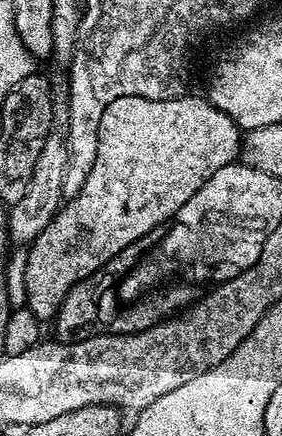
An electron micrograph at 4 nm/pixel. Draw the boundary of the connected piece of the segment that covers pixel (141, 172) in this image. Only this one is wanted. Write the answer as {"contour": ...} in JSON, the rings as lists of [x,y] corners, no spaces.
{"contour":[[[118,96],[117,99],[110,99],[106,105],[105,111],[102,112],[100,123],[97,128],[98,148],[97,155],[94,156],[93,167],[90,168],[90,174],[86,176],[85,183],[82,184],[81,190],[69,197],[67,201],[57,210],[56,215],[50,220],[50,224],[46,224],[46,228],[42,228],[42,232],[27,247],[28,259],[26,260],[25,272],[25,288],[26,288],[26,307],[39,320],[55,319],[56,314],[60,311],[60,305],[64,302],[64,297],[70,292],[70,288],[74,288],[74,284],[78,284],[82,280],[86,280],[86,276],[90,276],[94,271],[100,270],[114,256],[118,256],[122,252],[122,248],[126,248],[130,244],[144,240],[144,237],[151,232],[155,226],[160,226],[164,221],[175,219],[177,212],[193,196],[194,192],[202,188],[206,180],[214,175],[214,172],[222,168],[223,165],[230,165],[237,161],[240,153],[240,143],[242,141],[242,131],[234,120],[230,120],[230,116],[226,116],[226,112],[222,112],[213,102],[208,101],[207,97],[188,98],[189,96],[181,96],[171,98],[170,100],[150,100],[142,96]]]}

